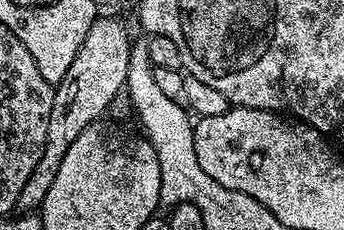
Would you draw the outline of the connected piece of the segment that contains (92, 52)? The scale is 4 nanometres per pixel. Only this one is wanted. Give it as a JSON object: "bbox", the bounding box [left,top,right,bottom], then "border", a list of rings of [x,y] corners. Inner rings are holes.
{"bbox":[18,17,133,212],"border":[[[97,17],[90,32],[86,32],[86,40],[82,40],[82,48],[78,48],[78,56],[74,56],[74,64],[70,64],[70,72],[55,83],[48,143],[42,152],[42,160],[38,160],[38,168],[34,168],[30,180],[26,180],[26,188],[22,188],[20,193],[18,206],[21,211],[32,212],[39,207],[46,192],[50,192],[50,184],[54,184],[54,176],[58,176],[58,164],[62,164],[66,148],[82,136],[87,126],[100,120],[104,113],[109,113],[113,100],[125,89],[133,53],[127,28],[116,18]]]}

